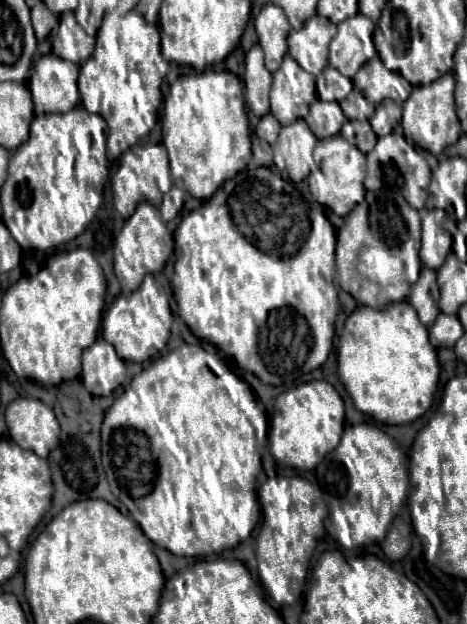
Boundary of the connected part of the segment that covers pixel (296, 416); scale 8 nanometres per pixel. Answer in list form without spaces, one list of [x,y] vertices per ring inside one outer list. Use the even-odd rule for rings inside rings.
[[[328,381],[301,383],[278,395],[269,420],[269,447],[272,457],[281,466],[300,471],[314,469],[338,443],[345,427],[342,397]]]

